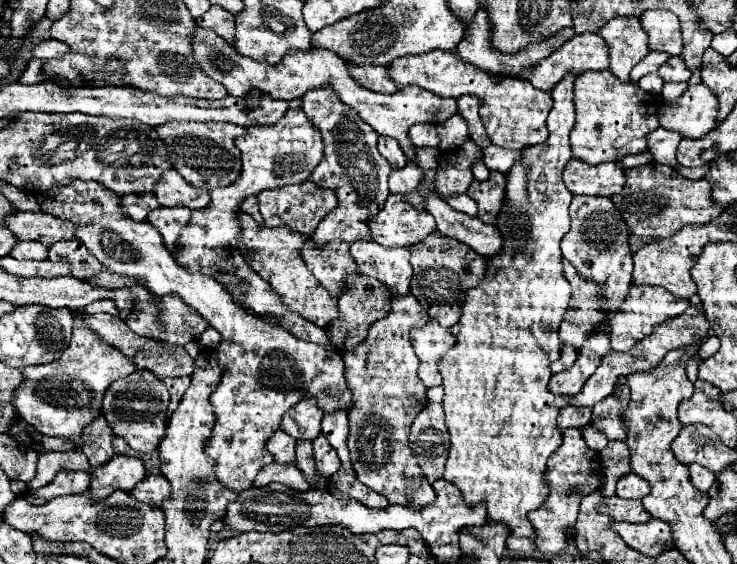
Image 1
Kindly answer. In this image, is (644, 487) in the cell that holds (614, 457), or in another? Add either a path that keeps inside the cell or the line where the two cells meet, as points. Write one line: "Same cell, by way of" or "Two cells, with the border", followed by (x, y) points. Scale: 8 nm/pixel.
Two cells, with the border (615, 494), (618, 481), (622, 477), (624, 477), (624, 475), (629, 475), (633, 472)

